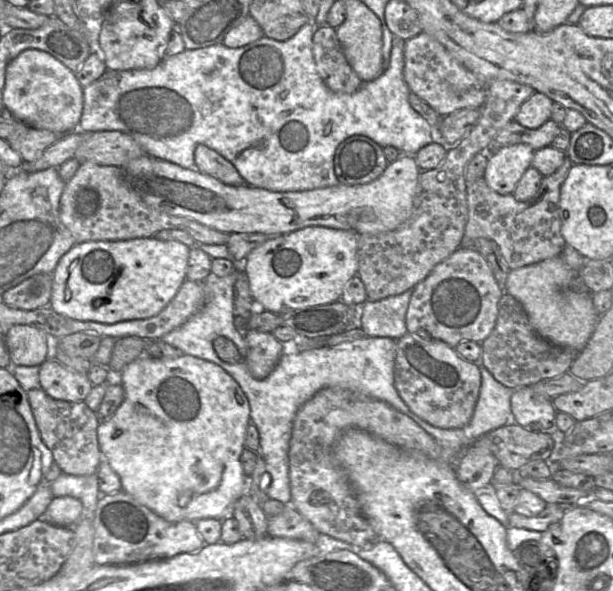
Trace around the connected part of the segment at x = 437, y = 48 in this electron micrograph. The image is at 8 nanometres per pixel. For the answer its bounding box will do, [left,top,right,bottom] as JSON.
[404,32,488,117]

